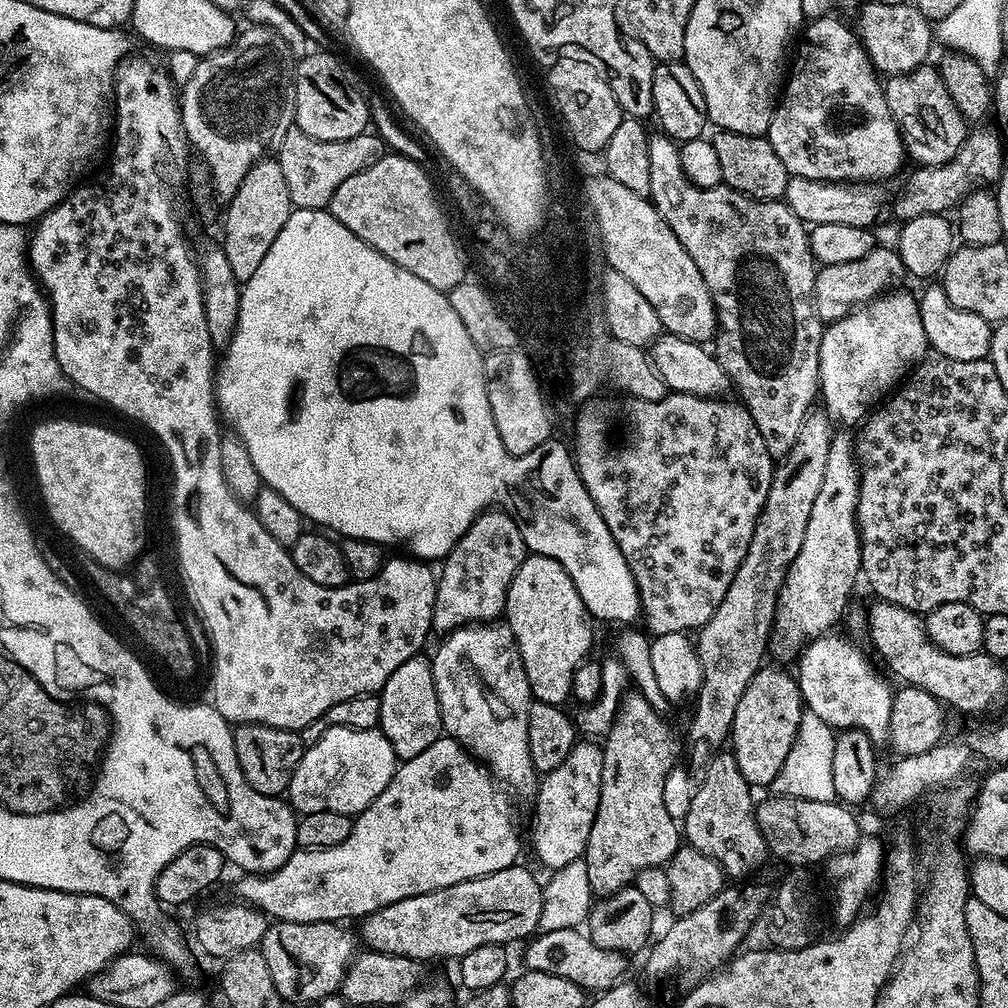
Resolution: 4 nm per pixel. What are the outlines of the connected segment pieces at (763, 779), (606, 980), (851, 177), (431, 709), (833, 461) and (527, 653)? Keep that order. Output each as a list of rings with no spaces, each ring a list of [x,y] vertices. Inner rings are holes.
[[[761,667],[756,677],[746,686],[746,694],[742,694],[742,702],[738,702],[738,710],[734,713],[732,734],[730,737],[730,750],[736,755],[738,770],[742,770],[742,778],[753,786],[770,786],[782,770],[782,762],[786,762],[786,754],[790,754],[790,746],[794,746],[794,738],[800,729],[800,723],[806,711],[804,699],[800,693],[800,685],[797,677],[788,672],[783,672],[783,667]]]
[[[563,928],[562,930],[550,930],[549,932],[537,935],[535,938],[527,941],[528,949],[524,952],[523,967],[529,972],[549,972],[558,978],[566,978],[574,982],[578,987],[583,988],[585,993],[599,994],[607,992],[616,984],[625,979],[624,960],[625,957],[618,952],[602,950],[596,945],[591,936],[585,934],[580,928]]]
[[[827,14],[820,19],[813,19],[803,29],[804,41],[796,52],[796,61],[790,64],[790,75],[783,85],[776,110],[772,113],[766,139],[770,146],[774,146],[774,154],[782,158],[789,177],[801,176],[837,182],[888,180],[906,161],[900,126],[892,117],[884,97],[884,84],[859,35],[853,29],[851,32],[842,21],[835,20],[833,16]]]
[[[423,655],[411,656],[390,678],[386,678],[384,687],[378,693],[380,697],[381,732],[394,746],[397,761],[403,762],[422,754],[426,746],[440,739],[444,723],[438,706],[438,694],[434,690],[434,674],[431,663]]]
[[[837,431],[830,442],[830,454],[826,460],[826,475],[824,481],[822,481],[818,498],[814,501],[814,507],[810,510],[810,522],[806,526],[806,538],[802,540],[802,550],[798,550],[798,558],[794,558],[794,562],[786,574],[784,585],[780,591],[780,597],[776,603],[776,617],[772,620],[772,635],[768,638],[768,652],[770,653],[771,659],[773,656],[773,658],[776,659],[773,661],[776,662],[784,662],[780,660],[795,661],[800,653],[803,652],[805,644],[809,644],[811,640],[817,640],[819,636],[831,633],[833,629],[835,629],[832,627],[834,627],[839,620],[841,623],[841,621],[845,619],[850,607],[850,601],[848,601],[848,599],[851,598],[852,591],[856,588],[856,579],[859,581],[862,576],[862,569],[860,567],[860,528],[856,525],[856,507],[858,506],[858,498],[860,497],[860,465],[858,463],[853,437],[848,437],[844,432],[847,431]]]
[[[525,555],[510,582],[504,616],[522,654],[533,697],[547,704],[563,705],[563,700],[572,695],[575,672],[589,659],[594,627],[570,574],[554,558]]]

